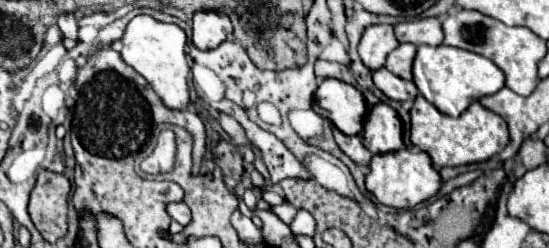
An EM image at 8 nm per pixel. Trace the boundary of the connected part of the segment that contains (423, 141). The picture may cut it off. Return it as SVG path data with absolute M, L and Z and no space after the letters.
M417 95L411 107L411 143L429 153L431 161L439 167L457 167L481 163L499 155L509 143L507 123L493 111L485 109L479 101L471 103L459 117L439 113L423 95Z

